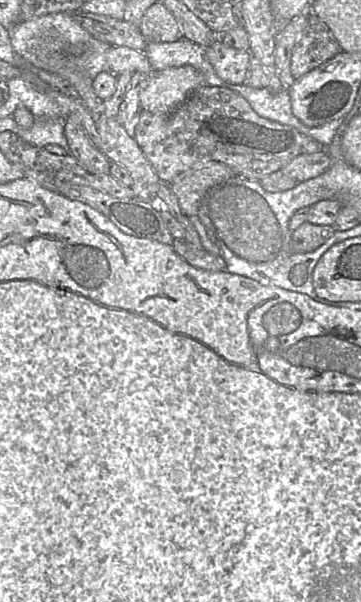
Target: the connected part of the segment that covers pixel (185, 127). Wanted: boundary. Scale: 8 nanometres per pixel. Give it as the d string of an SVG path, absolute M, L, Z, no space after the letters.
M202 85L176 109L152 113L141 110L134 137L159 179L169 184L180 173L203 162L222 162L237 175L261 180L302 154L327 148L296 128L261 117L238 93Z

